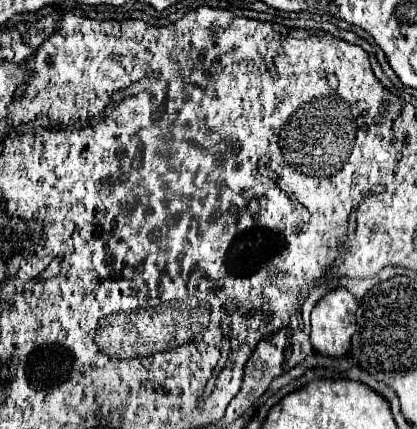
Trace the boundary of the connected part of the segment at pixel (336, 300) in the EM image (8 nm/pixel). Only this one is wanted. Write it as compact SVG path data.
M345 288L327 292L311 312L311 344L331 358L341 358L349 352L351 336L355 332L357 300Z

